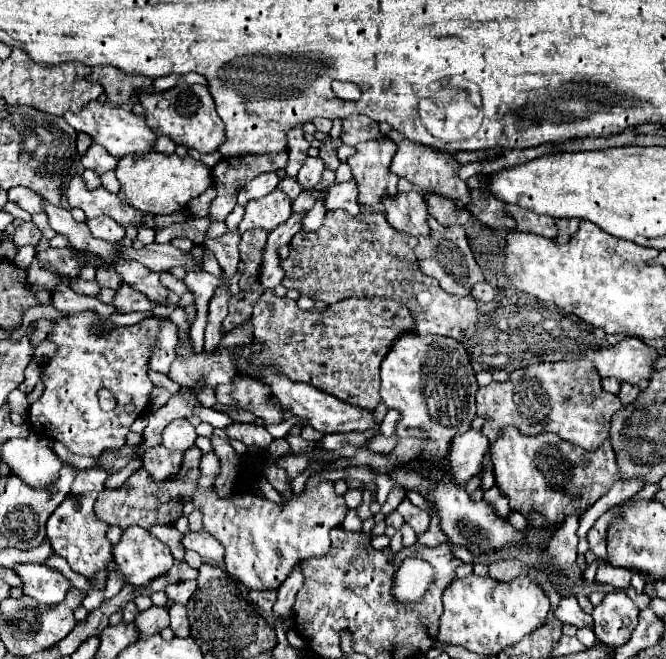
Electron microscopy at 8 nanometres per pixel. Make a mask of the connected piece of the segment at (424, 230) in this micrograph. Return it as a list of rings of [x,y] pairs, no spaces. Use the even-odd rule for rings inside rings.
[[[412,190],[408,194],[396,194],[396,198],[384,198],[384,208],[394,230],[416,238],[428,238],[428,206],[418,192]]]

